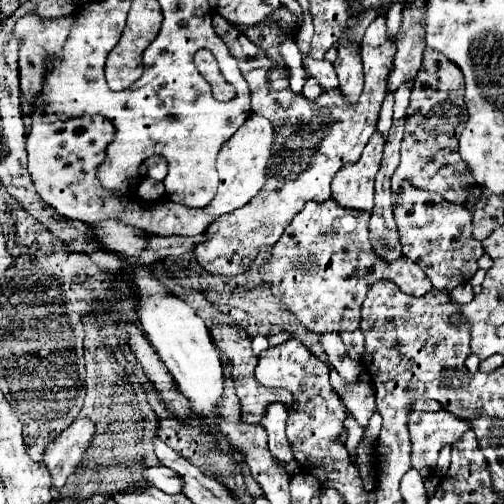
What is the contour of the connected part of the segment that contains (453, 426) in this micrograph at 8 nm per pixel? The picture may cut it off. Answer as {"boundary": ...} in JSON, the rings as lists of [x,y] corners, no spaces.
{"boundary":[[[439,410],[439,412],[411,412],[409,420],[407,420],[407,426],[409,426],[409,434],[411,434],[411,462],[421,472],[423,478],[435,474],[439,450],[445,444],[457,442],[465,430],[471,430],[469,422],[465,422],[463,418],[457,418],[455,414],[449,414],[447,410]]]}

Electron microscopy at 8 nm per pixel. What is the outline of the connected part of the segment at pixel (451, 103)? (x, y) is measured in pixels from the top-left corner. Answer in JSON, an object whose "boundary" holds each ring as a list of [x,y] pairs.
{"boundary":[[[425,50],[423,66],[415,78],[407,110],[405,138],[401,142],[401,162],[391,178],[393,200],[397,200],[397,194],[401,194],[401,182],[409,182],[421,190],[431,190],[457,204],[463,204],[469,198],[475,182],[469,174],[469,166],[465,166],[457,150],[459,134],[467,122],[463,94],[465,82],[461,68],[457,68],[455,62],[449,62],[449,58],[443,54],[437,54],[437,50]]]}

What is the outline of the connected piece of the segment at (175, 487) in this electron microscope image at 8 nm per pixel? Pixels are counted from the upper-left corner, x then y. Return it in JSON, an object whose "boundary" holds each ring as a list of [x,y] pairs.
{"boundary":[[[167,466],[147,468],[145,470],[145,478],[153,486],[157,486],[159,490],[163,490],[167,494],[179,494],[179,492],[183,492],[183,478],[179,478],[179,474],[175,474],[175,470],[171,470]]]}

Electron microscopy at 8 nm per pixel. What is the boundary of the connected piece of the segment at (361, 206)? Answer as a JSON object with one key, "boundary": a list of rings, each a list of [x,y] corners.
{"boundary":[[[375,132],[361,158],[349,166],[343,166],[335,174],[331,190],[339,206],[367,212],[373,208],[373,182],[381,164],[383,148],[385,136],[381,132]]]}

